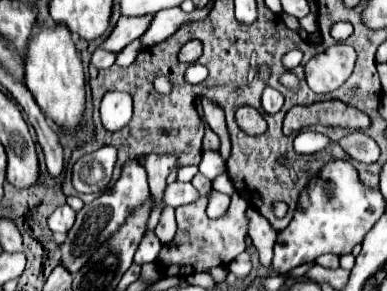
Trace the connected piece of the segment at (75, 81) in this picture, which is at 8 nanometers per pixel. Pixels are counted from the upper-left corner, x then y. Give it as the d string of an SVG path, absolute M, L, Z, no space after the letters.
M40 23L38 31L30 37L26 63L24 63L24 83L36 95L36 103L52 121L68 131L74 131L84 113L84 67L80 53L70 39L70 31L64 23Z

